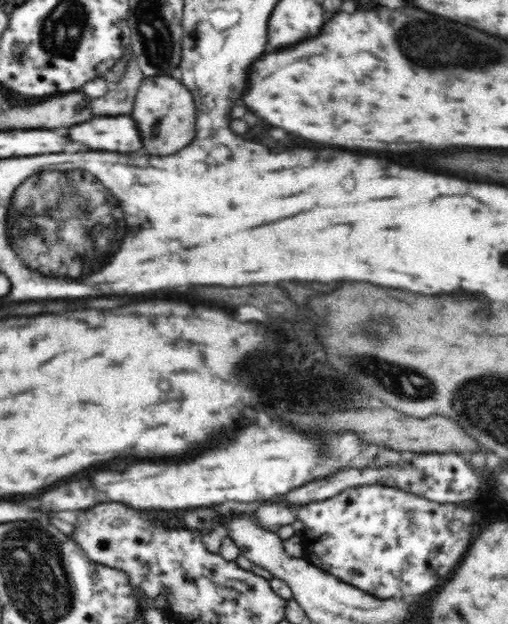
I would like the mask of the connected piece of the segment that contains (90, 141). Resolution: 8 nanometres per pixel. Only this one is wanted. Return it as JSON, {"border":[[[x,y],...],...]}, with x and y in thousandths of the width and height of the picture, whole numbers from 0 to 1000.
{"border":[[[201,186],[177,196],[142,202],[138,224],[169,231],[181,240],[213,244],[272,244],[280,237],[268,196],[252,186]]]}

